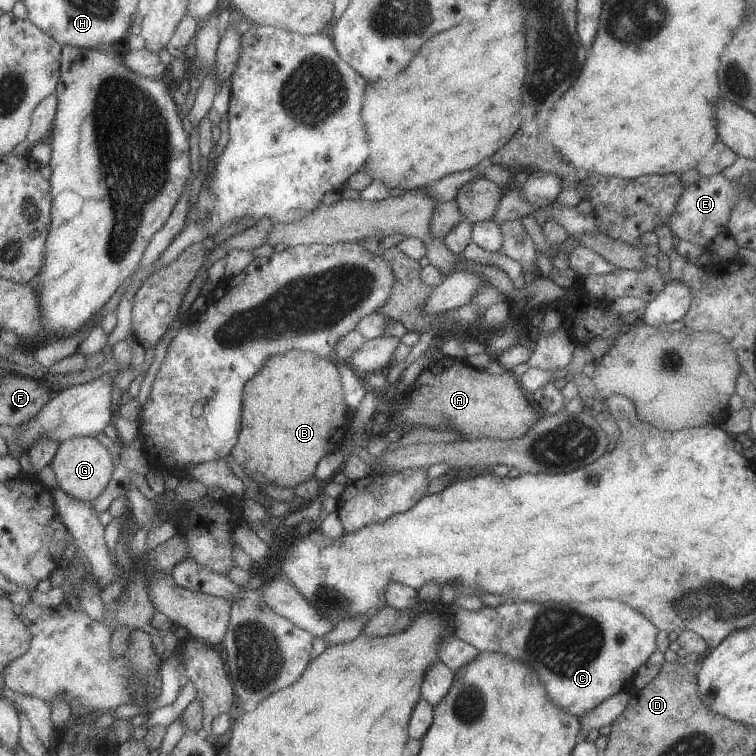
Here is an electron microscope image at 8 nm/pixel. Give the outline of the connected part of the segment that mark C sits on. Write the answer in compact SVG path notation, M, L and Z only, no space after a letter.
M608 599L586 604L508 602L476 612L456 608L453 629L480 652L502 652L537 671L548 698L579 719L600 702L631 688L638 668L657 650L659 633L646 616Z

